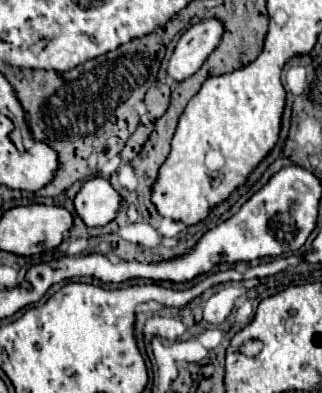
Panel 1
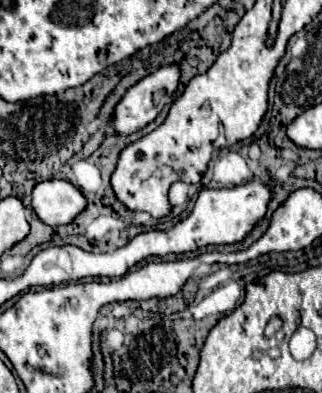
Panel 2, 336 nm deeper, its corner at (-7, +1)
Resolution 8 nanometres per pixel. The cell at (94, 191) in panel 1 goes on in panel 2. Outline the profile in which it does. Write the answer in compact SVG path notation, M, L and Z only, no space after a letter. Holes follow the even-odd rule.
M45 180L31 192L33 212L49 226L69 224L85 206L85 196L67 180Z

